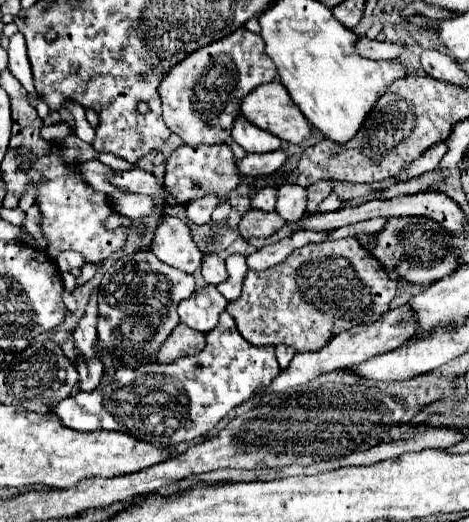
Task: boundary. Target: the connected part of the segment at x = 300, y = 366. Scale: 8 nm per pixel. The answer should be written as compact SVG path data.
M408 304L392 308L386 314L382 314L382 318L376 320L374 324L370 324L370 326L360 326L360 328L354 328L354 330L338 334L338 338L332 338L318 354L296 354L294 362L286 370L282 370L280 376L274 378L274 382L266 390L284 392L284 390L296 388L300 384L306 384L306 382L314 380L316 376L322 376L322 374L328 374L328 372L336 372L340 368L356 364L356 362L364 362L366 358L372 358L374 354L380 354L380 352L386 352L386 350L394 350L402 342L412 338L416 328L418 328L418 320L414 318L414 310L410 310Z

